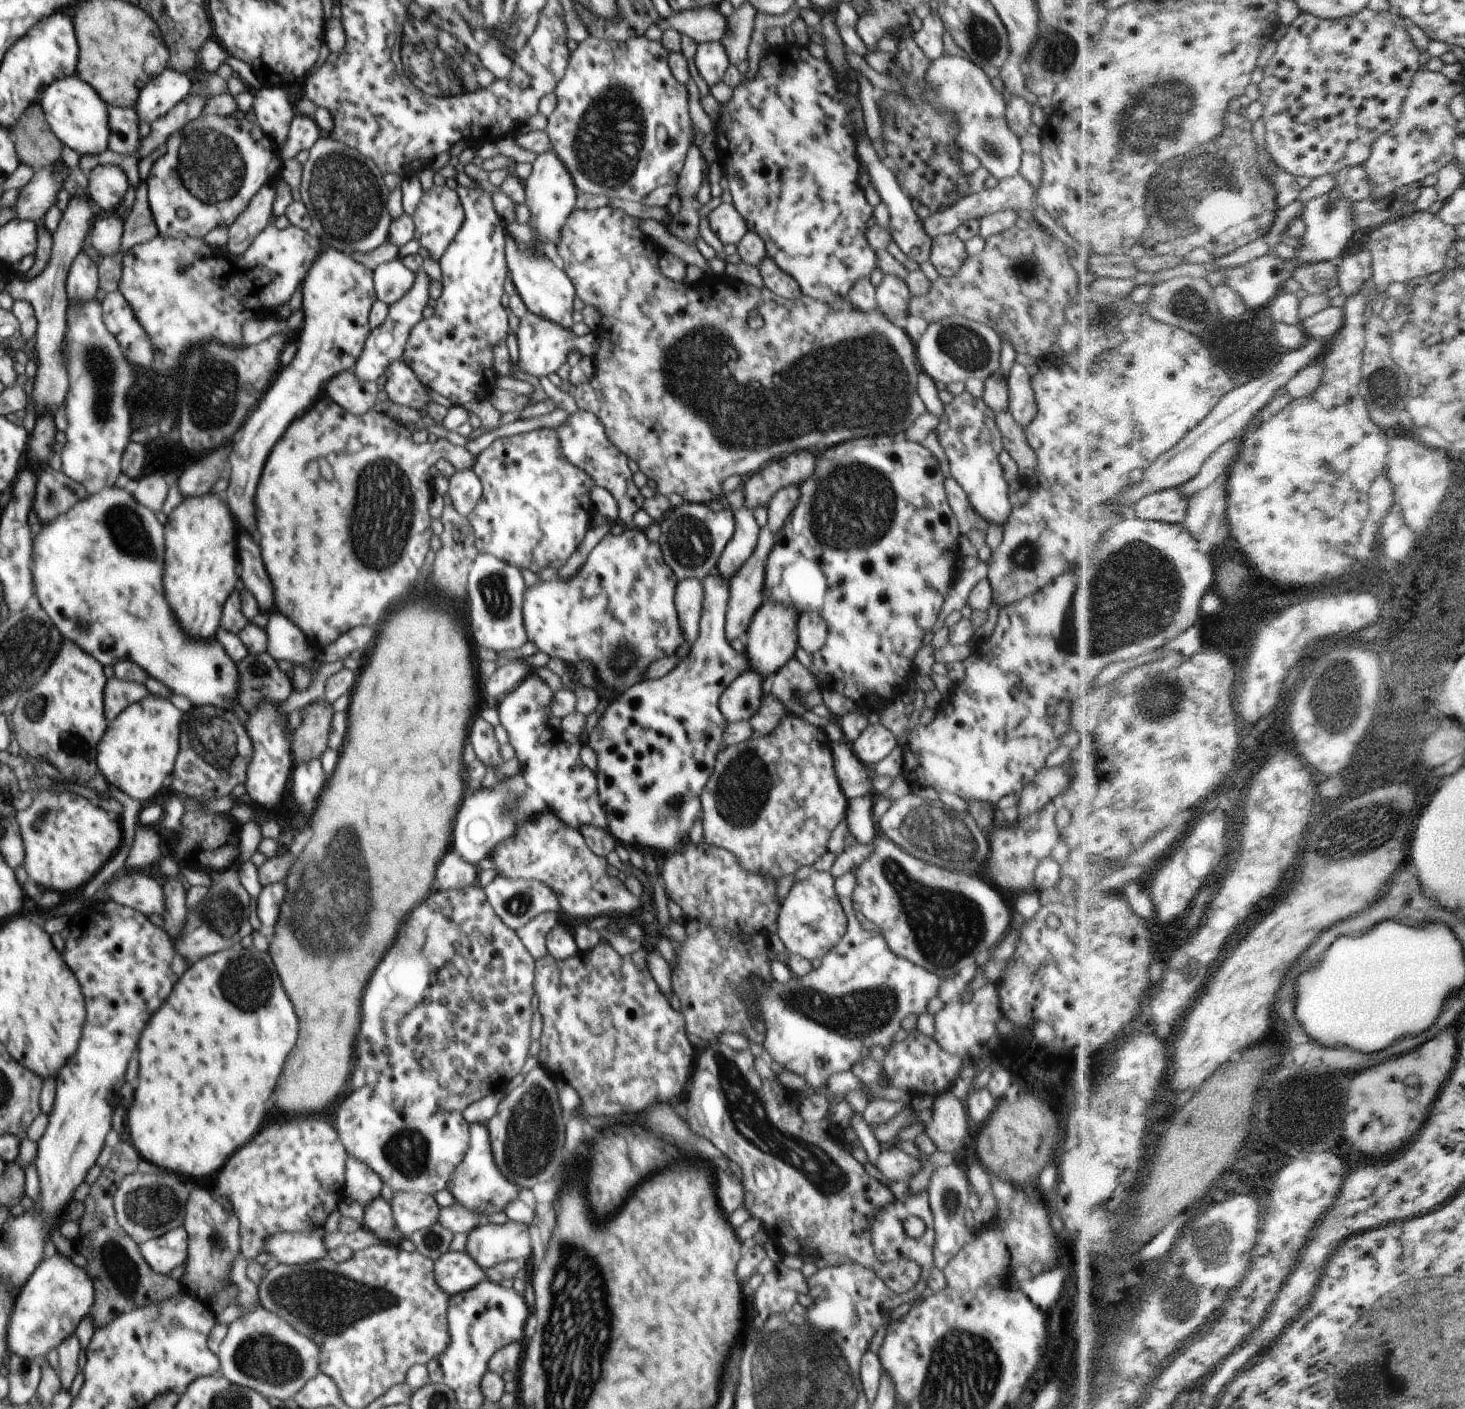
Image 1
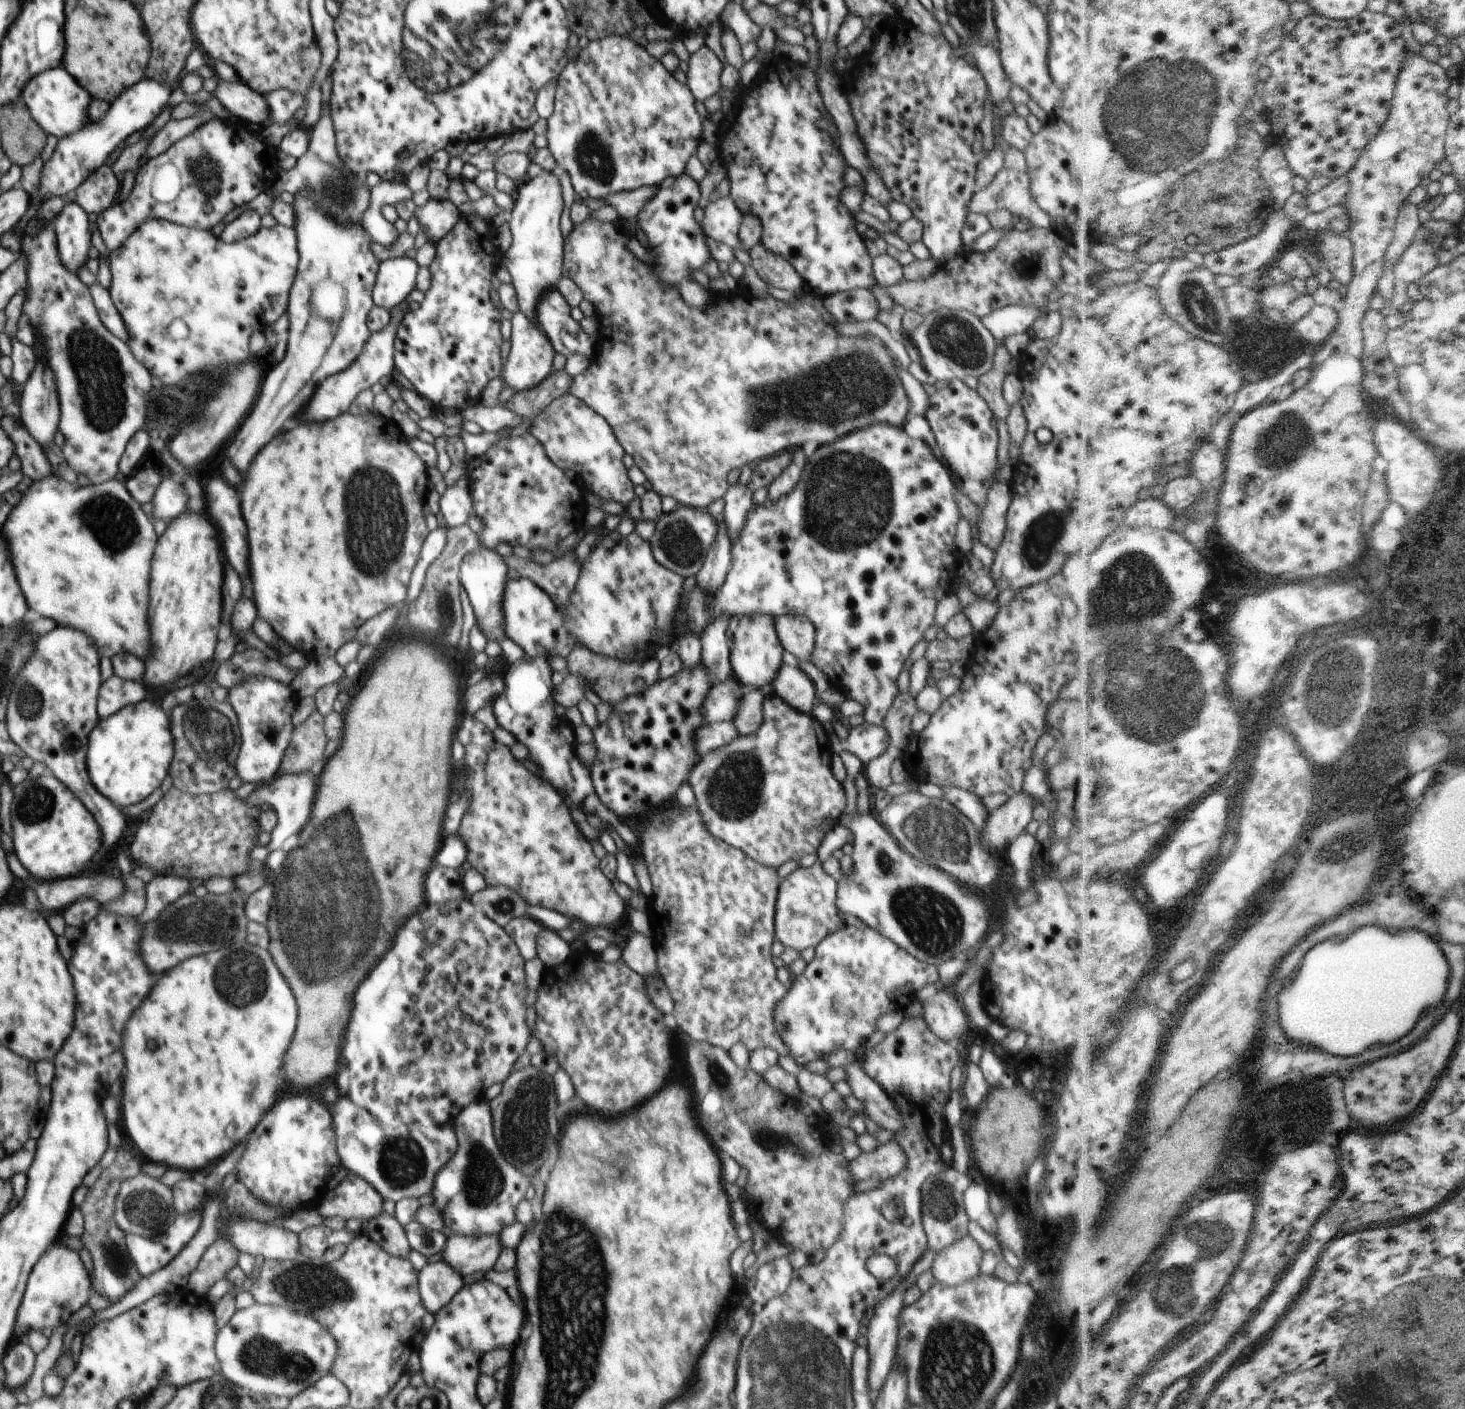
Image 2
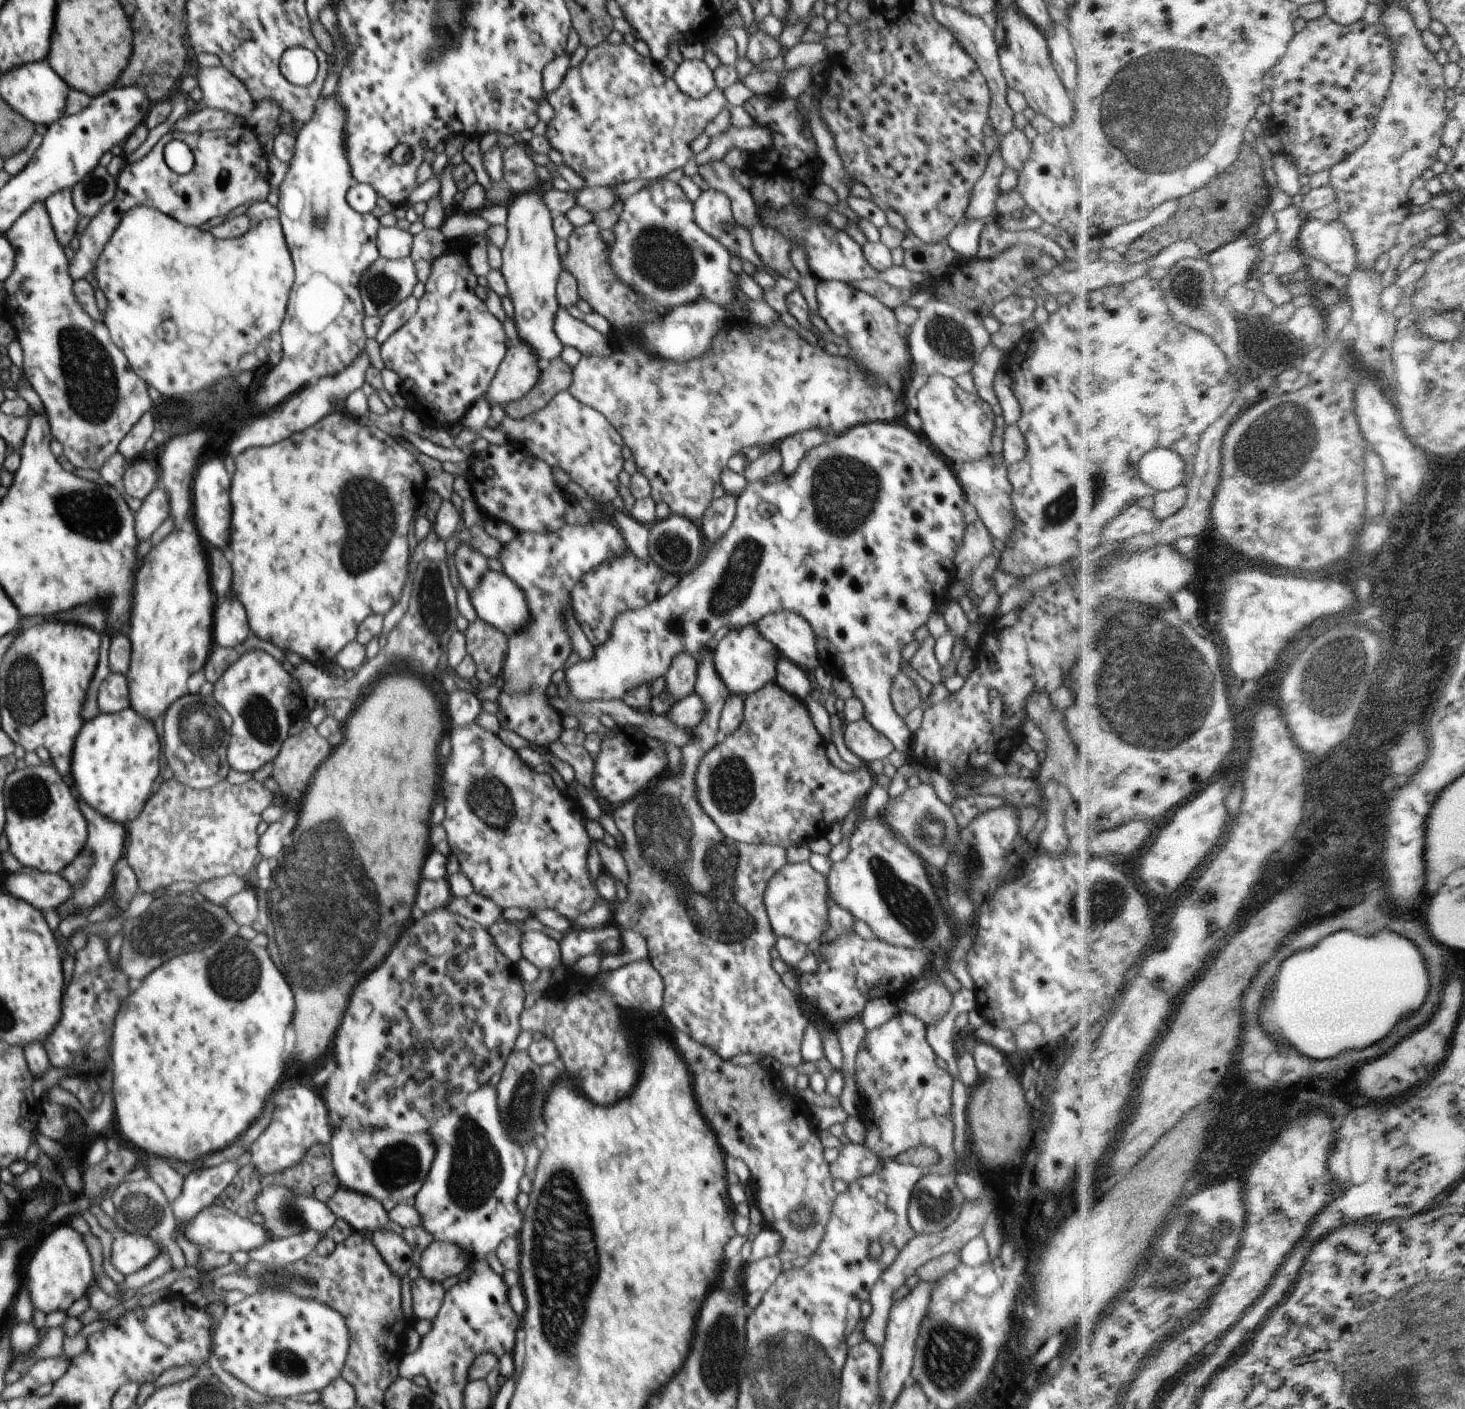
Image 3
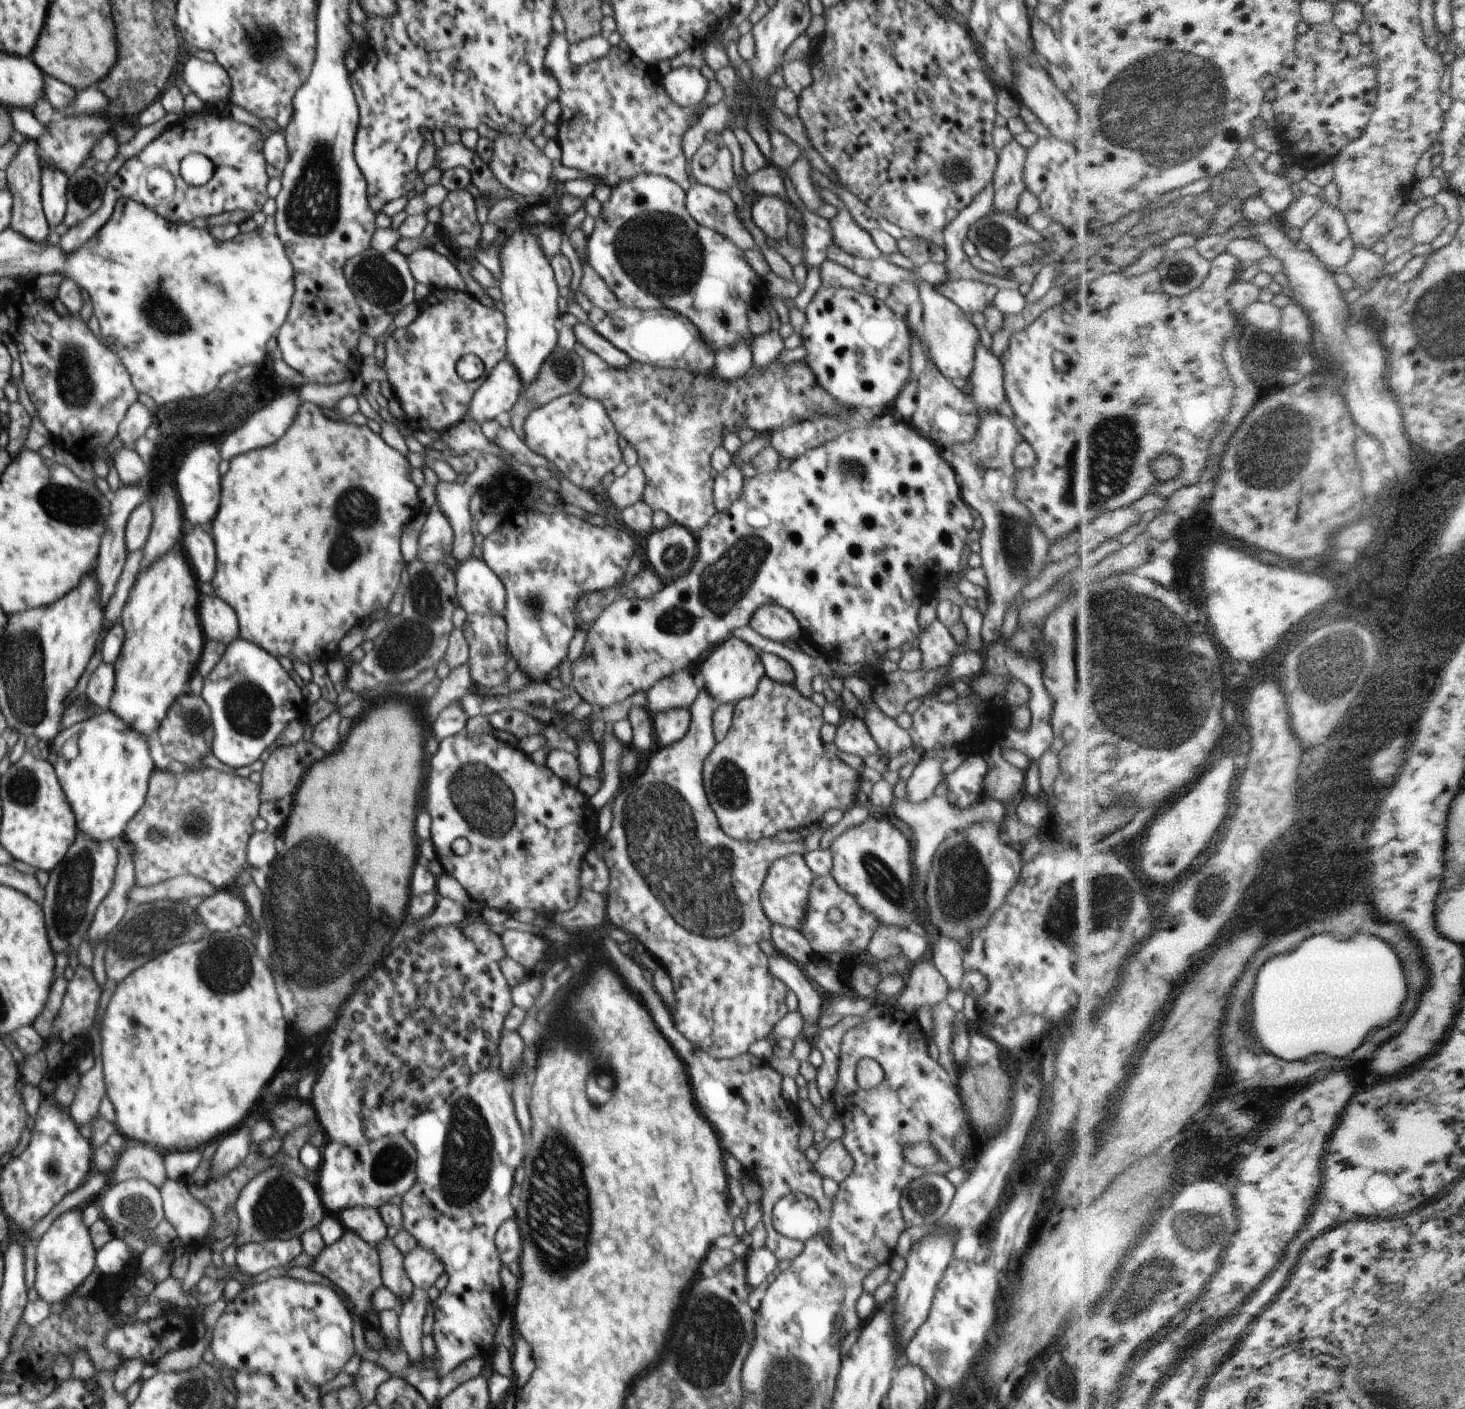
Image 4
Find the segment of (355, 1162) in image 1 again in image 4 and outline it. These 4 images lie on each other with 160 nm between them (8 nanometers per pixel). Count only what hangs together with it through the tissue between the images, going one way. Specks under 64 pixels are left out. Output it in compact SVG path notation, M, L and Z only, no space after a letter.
M353 1206L342 1209L338 1217L346 1230L358 1233L362 1240L376 1247L386 1236L387 1225L374 1207Z

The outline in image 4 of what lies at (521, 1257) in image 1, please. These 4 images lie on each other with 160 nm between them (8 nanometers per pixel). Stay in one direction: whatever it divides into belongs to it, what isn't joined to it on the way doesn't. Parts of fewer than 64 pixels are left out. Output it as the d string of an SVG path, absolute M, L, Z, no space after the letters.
M414 1247L404 1259L405 1273L412 1281L416 1289L427 1291L442 1273L445 1266L441 1260L431 1251L424 1247Z

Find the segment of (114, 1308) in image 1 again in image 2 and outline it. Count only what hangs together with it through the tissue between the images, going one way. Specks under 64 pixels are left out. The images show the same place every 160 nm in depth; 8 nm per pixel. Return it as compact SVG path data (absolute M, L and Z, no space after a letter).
M126 1136L126 1144L117 1148L116 1159L101 1172L96 1183L88 1188L89 1191L80 1206L84 1219L84 1232L80 1240L86 1250L90 1252L93 1260L92 1289L98 1294L106 1296L111 1303L117 1303L122 1299L143 1277L128 1254L125 1241L126 1233L118 1226L115 1219L115 1198L118 1196L119 1186L122 1181L141 1173L141 1161L143 1158L141 1158L140 1152L136 1150L134 1144L130 1144L130 1137Z

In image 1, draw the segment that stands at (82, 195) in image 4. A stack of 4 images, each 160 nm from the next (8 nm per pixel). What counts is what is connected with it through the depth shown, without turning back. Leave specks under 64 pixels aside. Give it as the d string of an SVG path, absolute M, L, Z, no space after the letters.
M98 165L88 175L87 194L98 210L112 210L124 200L130 188L128 175L118 165Z

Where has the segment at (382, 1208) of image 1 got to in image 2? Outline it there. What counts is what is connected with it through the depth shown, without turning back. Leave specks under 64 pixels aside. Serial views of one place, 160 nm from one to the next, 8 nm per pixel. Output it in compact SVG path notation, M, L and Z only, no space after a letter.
M383 1210L378 1216L367 1220L363 1233L373 1239L388 1254L408 1258L411 1246L400 1216L394 1216Z

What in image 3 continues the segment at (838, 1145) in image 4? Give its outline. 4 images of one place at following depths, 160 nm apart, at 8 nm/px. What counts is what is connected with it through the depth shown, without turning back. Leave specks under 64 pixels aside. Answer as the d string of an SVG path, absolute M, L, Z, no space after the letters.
M848 1143L839 1150L837 1160L830 1164L829 1169L834 1179L851 1183L882 1167L883 1160L866 1145Z

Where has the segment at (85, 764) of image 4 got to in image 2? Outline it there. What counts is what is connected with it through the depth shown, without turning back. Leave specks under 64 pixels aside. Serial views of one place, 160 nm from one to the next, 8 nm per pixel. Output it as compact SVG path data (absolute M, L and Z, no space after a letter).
M148 697L99 720L89 734L88 772L92 784L118 808L135 805L159 793L174 751L169 715L161 703Z

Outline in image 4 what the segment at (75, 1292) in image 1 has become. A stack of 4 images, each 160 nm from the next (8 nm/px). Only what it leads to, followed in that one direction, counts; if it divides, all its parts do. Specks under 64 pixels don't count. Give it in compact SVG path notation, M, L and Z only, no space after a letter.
M79 1210L61 1214L36 1242L35 1289L40 1299L51 1305L66 1301L90 1276L95 1267L95 1250L90 1239L89 1228L83 1223Z

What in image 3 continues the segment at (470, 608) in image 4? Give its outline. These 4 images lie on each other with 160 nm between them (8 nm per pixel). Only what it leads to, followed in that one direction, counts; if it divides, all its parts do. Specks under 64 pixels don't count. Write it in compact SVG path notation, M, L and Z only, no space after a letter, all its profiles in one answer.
M490 570L486 573L482 577L479 586L470 593L470 600L478 614L478 618L494 625L507 638L519 633L531 619L524 591L504 572Z

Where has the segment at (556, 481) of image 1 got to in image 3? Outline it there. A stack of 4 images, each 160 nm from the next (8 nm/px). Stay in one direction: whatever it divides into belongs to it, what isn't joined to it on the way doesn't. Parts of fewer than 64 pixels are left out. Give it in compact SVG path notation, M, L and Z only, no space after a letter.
M508 441L504 445L488 445L488 448L477 454L472 454L468 460L469 470L466 477L473 491L473 500L485 517L506 522L516 533L553 533L566 525L566 506L574 500L572 495L565 495L554 481L552 467L538 457L535 457L526 446L519 442Z

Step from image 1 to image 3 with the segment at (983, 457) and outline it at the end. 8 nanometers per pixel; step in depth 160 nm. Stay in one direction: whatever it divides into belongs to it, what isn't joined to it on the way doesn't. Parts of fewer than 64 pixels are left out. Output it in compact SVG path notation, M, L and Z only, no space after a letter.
M930 375L917 394L916 410L922 421L922 435L938 453L955 467L980 460L993 450L995 412L978 393L964 391L953 378Z

